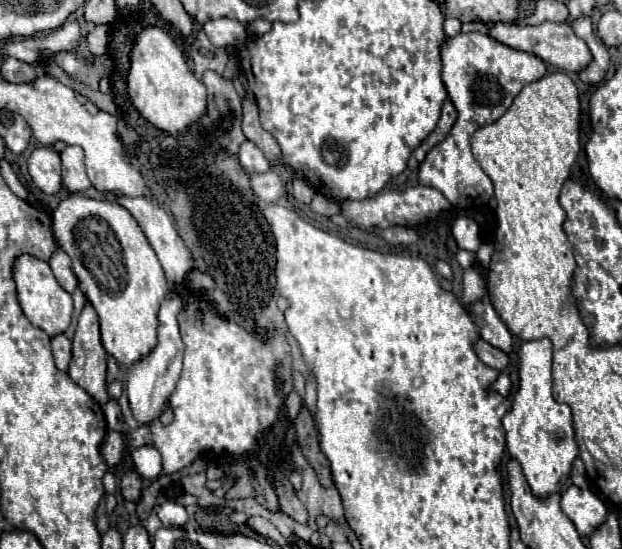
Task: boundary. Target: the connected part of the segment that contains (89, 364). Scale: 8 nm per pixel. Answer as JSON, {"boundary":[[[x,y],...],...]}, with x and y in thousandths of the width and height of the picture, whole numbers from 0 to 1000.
{"boundary":[[[137,550],[133,568],[124,587],[117,616],[117,656],[111,667],[111,685],[121,699],[137,707],[159,736],[172,736],[172,641],[162,627],[159,579],[153,561]]]}

